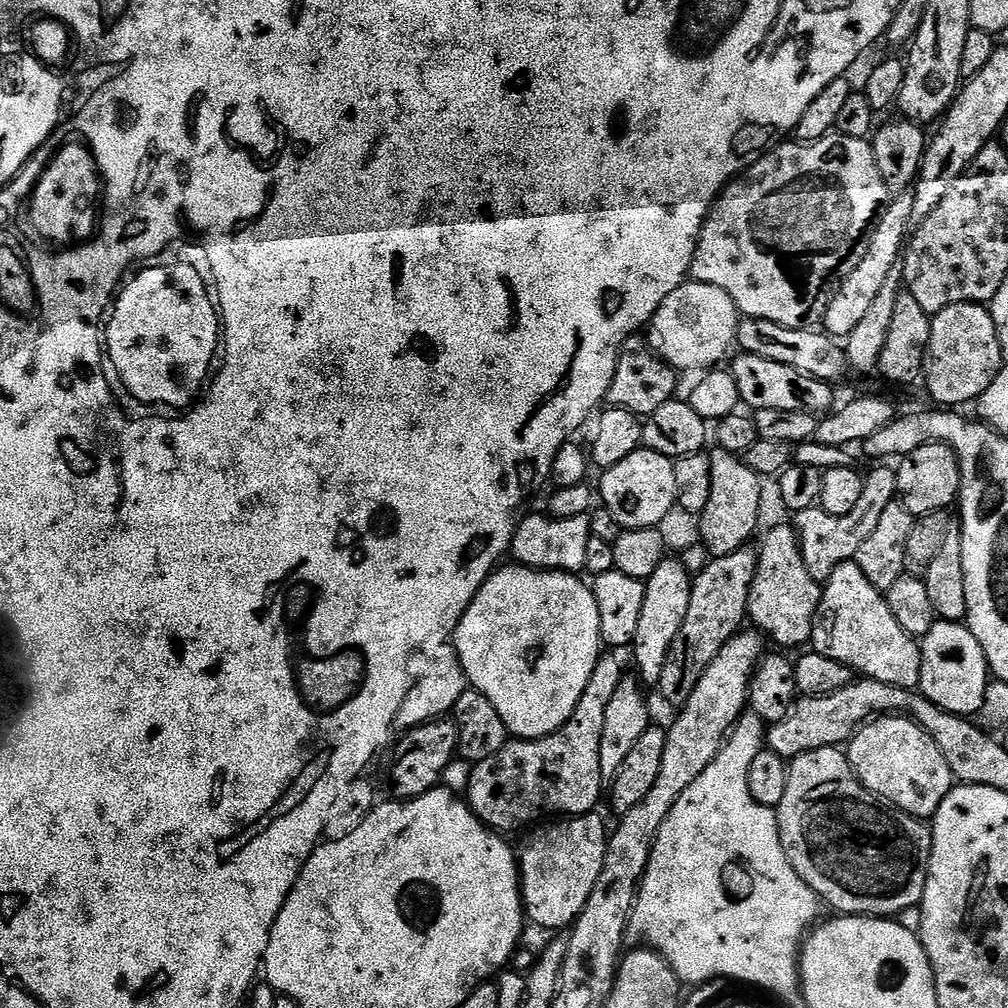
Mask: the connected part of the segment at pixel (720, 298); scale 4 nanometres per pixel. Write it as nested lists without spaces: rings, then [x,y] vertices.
[[[692,280],[680,284],[678,290],[674,290],[674,294],[670,294],[670,298],[662,302],[662,306],[658,306],[652,323],[646,329],[646,344],[661,360],[675,368],[677,373],[698,372],[697,374],[700,374],[705,370],[715,369],[721,363],[719,360],[728,351],[733,351],[736,343],[736,327],[739,326],[741,319],[741,313],[736,311],[734,298],[730,298],[726,290],[718,290],[718,286],[706,286],[702,282]]]

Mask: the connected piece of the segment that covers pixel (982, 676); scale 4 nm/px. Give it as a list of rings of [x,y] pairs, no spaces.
[[[937,619],[929,632],[919,641],[922,674],[919,691],[934,706],[955,716],[972,718],[979,713],[990,683],[988,659],[978,646],[978,638],[963,623]]]

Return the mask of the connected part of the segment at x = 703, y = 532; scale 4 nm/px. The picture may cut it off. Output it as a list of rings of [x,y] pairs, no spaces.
[[[719,446],[713,447],[710,455],[712,457],[710,462],[710,502],[706,502],[706,510],[700,513],[699,520],[700,539],[703,547],[709,557],[715,558],[734,554],[751,541],[748,539],[755,534],[756,527],[760,524],[760,503],[764,500],[764,488],[760,485],[763,484],[762,477],[754,470],[750,470],[750,466],[746,466],[741,457],[730,454]]]

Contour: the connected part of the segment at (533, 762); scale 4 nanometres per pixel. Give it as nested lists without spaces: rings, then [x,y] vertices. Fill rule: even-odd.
[[[601,655],[574,714],[559,730],[540,740],[513,739],[505,748],[498,750],[494,758],[486,758],[475,764],[470,774],[466,803],[483,824],[501,834],[509,834],[508,832],[516,832],[535,820],[584,816],[597,807],[600,787],[605,787],[606,784],[602,766],[598,762],[598,754],[602,750],[602,725],[606,723],[606,706],[610,706],[610,698],[614,698],[614,692],[626,675],[626,669],[620,665],[616,656],[619,655]]]

